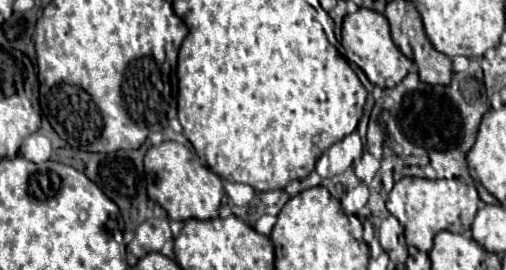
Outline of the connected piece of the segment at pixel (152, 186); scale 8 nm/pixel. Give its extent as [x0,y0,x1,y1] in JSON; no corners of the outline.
[145,142,223,220]

